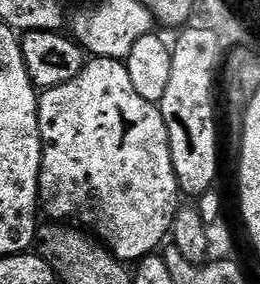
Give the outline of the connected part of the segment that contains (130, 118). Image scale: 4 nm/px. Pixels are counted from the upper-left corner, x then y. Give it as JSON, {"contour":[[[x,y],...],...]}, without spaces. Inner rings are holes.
{"contour":[[[96,56],[84,63],[83,72],[77,74],[73,82],[42,89],[39,97],[39,129],[43,143],[39,171],[39,203],[42,211],[47,211],[51,215],[48,217],[55,222],[78,222],[124,262],[138,262],[158,253],[161,245],[170,237],[175,214],[181,207],[181,193],[177,174],[173,170],[165,118],[157,104],[145,102],[145,98],[137,94],[126,63]]]}

